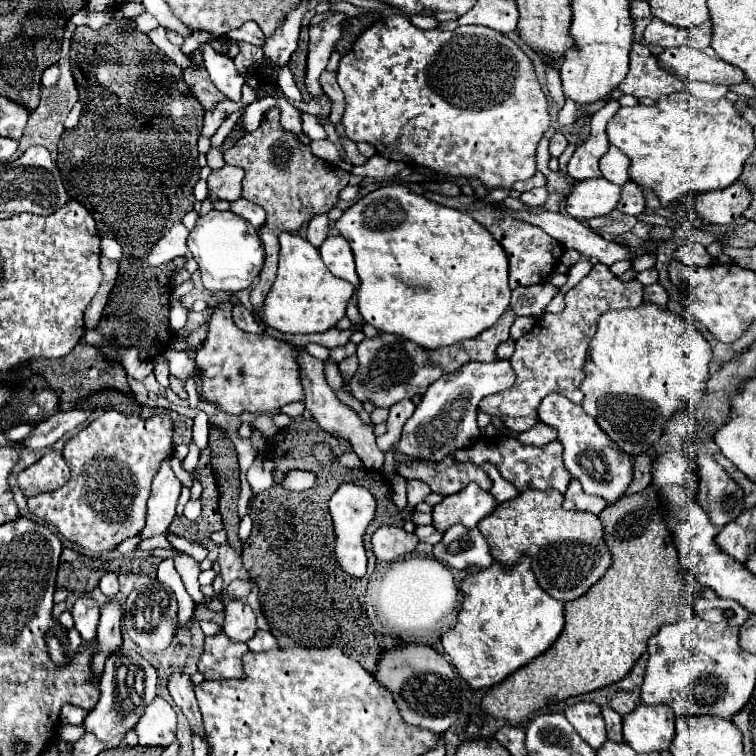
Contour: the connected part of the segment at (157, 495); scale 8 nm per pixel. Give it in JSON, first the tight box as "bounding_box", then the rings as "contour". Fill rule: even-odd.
{"bounding_box":[141,462,181,538],"contour":[[[163,462],[153,478],[151,496],[147,500],[147,526],[141,530],[141,538],[153,538],[163,534],[175,518],[177,498],[181,494],[181,482],[171,470],[169,462]]]}

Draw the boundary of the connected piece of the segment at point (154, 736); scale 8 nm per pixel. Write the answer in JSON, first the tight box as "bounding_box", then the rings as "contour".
{"bounding_box":[135,698,177,746],"contour":[[[155,698],[147,708],[135,730],[141,746],[169,746],[175,740],[177,714],[163,698]]]}

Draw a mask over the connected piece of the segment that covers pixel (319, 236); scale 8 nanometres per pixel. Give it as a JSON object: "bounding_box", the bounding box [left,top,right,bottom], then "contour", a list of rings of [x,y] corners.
{"bounding_box":[307,214,329,248],"contour":[[[319,214],[319,216],[315,216],[315,218],[309,222],[307,240],[309,240],[315,248],[319,248],[319,246],[325,242],[327,232],[329,232],[329,220],[327,220],[325,214]]]}

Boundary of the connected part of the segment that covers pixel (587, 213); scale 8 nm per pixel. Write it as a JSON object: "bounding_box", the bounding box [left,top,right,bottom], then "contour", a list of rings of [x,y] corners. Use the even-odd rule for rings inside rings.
{"bounding_box":[565,178,621,220],"contour":[[[605,178],[581,180],[573,186],[573,192],[565,200],[565,210],[569,216],[579,220],[589,220],[605,216],[615,210],[621,198],[621,188]]]}

